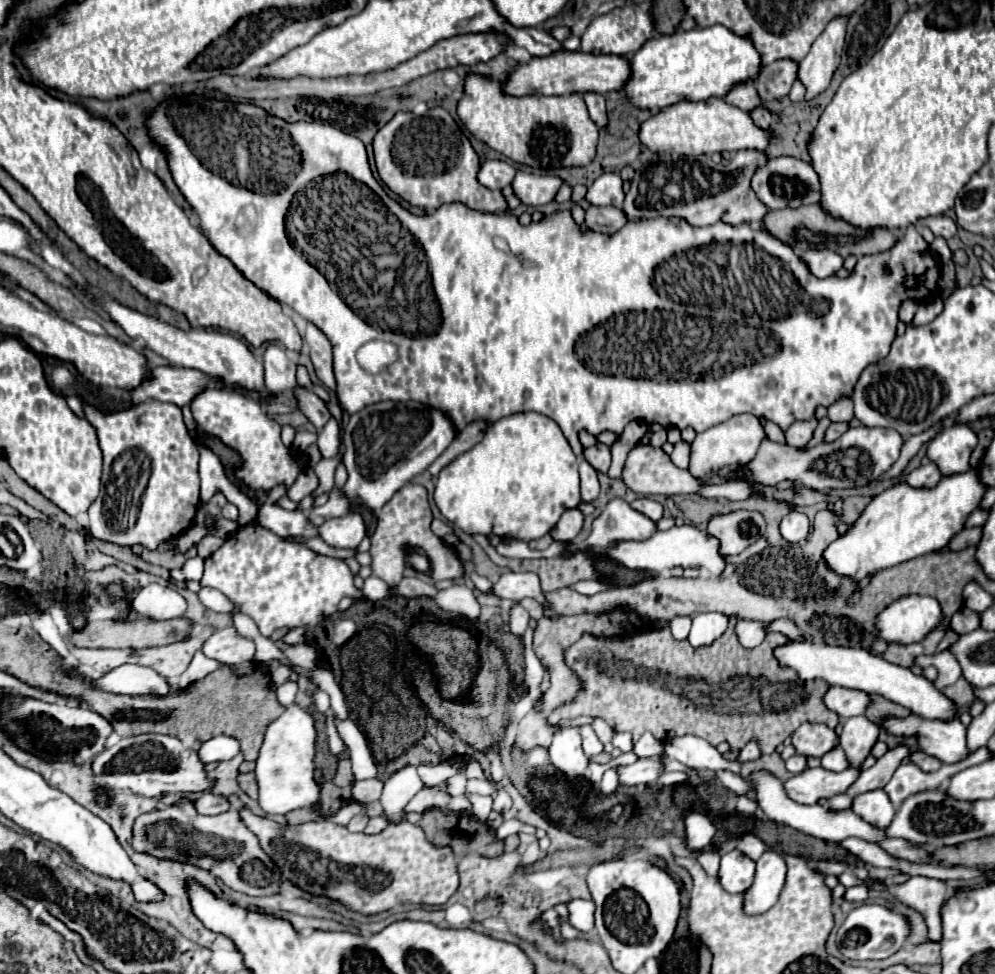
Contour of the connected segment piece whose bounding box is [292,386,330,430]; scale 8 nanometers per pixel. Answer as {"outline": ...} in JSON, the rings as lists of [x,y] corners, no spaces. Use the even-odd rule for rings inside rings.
{"outline":[[[296,386],[296,388],[292,390],[292,394],[294,394],[296,402],[298,402],[300,412],[320,430],[320,428],[328,422],[328,418],[330,418],[330,412],[326,410],[324,402],[322,402],[312,390],[302,388],[302,386]]]}

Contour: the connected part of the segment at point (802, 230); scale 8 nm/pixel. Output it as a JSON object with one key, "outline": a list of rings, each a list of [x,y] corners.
{"outline":[[[798,206],[798,210],[770,210],[766,218],[762,220],[762,228],[778,238],[780,242],[786,242],[792,250],[834,250],[842,258],[848,254],[864,256],[864,254],[878,254],[888,250],[898,238],[892,230],[876,228],[876,230],[862,230],[856,226],[850,226],[844,220],[834,220],[828,214],[820,210],[820,206]]]}

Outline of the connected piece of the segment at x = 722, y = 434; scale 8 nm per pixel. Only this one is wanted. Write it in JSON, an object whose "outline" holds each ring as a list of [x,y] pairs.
{"outline":[[[754,414],[732,416],[730,420],[726,420],[718,426],[712,426],[710,430],[704,430],[702,434],[696,434],[694,442],[690,444],[688,472],[694,478],[708,478],[712,474],[718,474],[718,470],[724,470],[732,464],[746,464],[754,458],[754,454],[764,438],[766,438],[766,432]]]}

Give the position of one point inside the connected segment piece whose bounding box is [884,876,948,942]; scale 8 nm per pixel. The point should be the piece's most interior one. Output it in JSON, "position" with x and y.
{"position":[925,895]}

